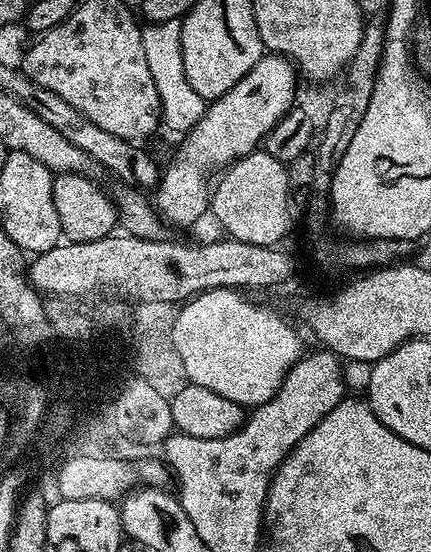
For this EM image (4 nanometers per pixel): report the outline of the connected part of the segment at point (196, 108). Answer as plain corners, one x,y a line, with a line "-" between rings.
164,22
161,26
145,24
141,26
143,40
143,56
147,56
147,68
151,68
151,80
155,80
155,88
159,88
161,101
161,117
164,125
173,130
187,132
205,114
206,99
199,96
187,84
187,76
183,72
183,48
181,47
181,27
172,22

